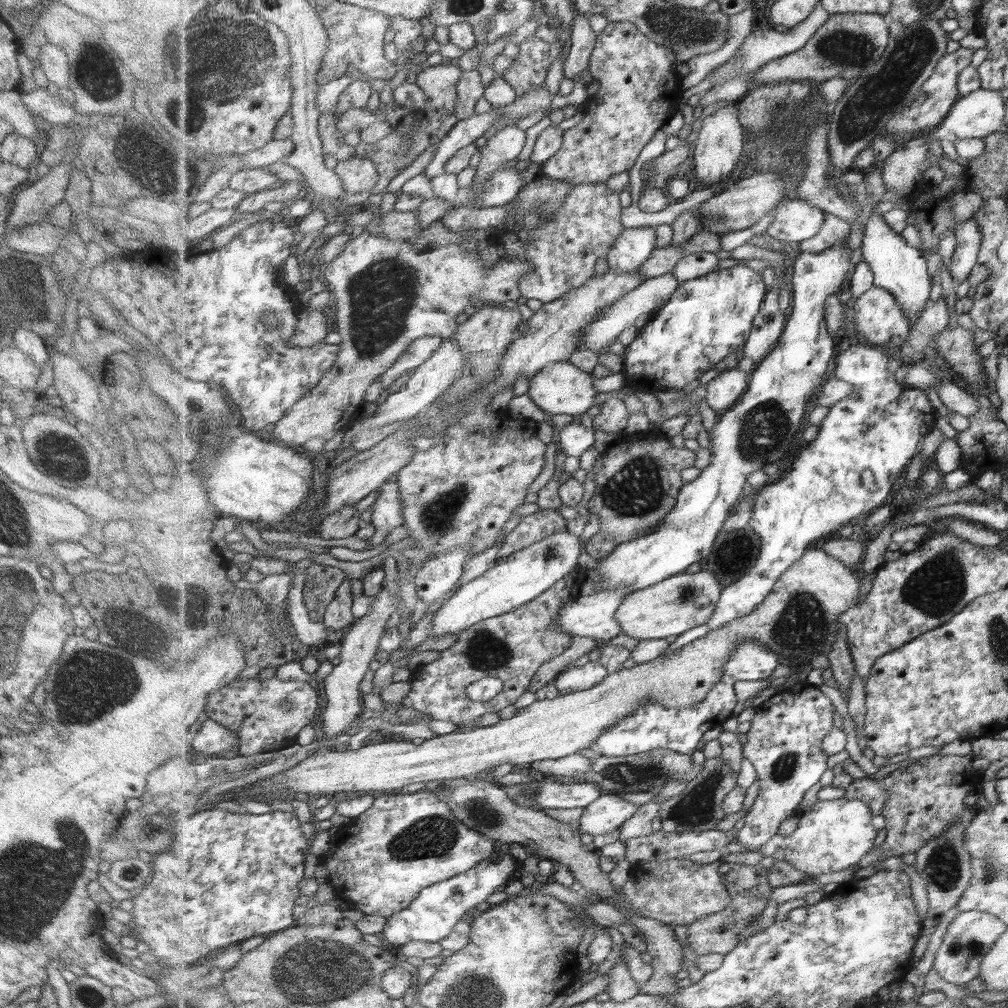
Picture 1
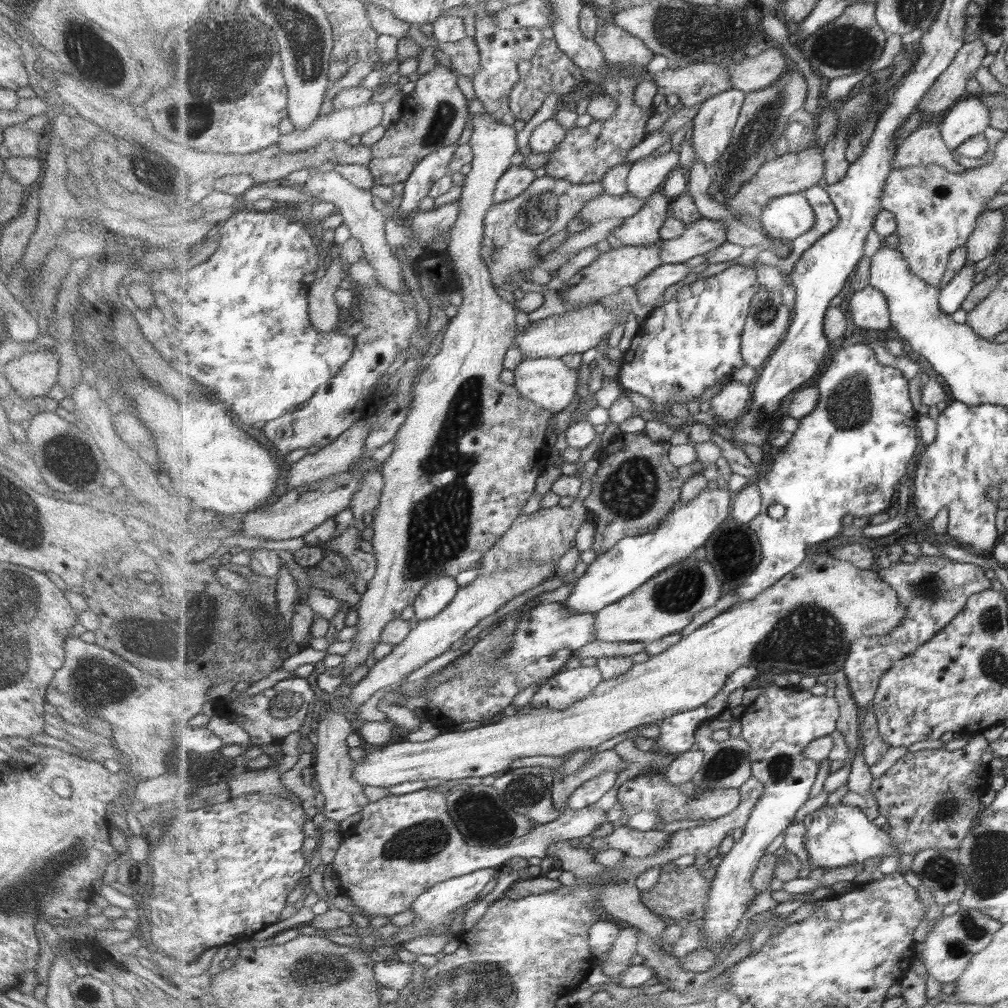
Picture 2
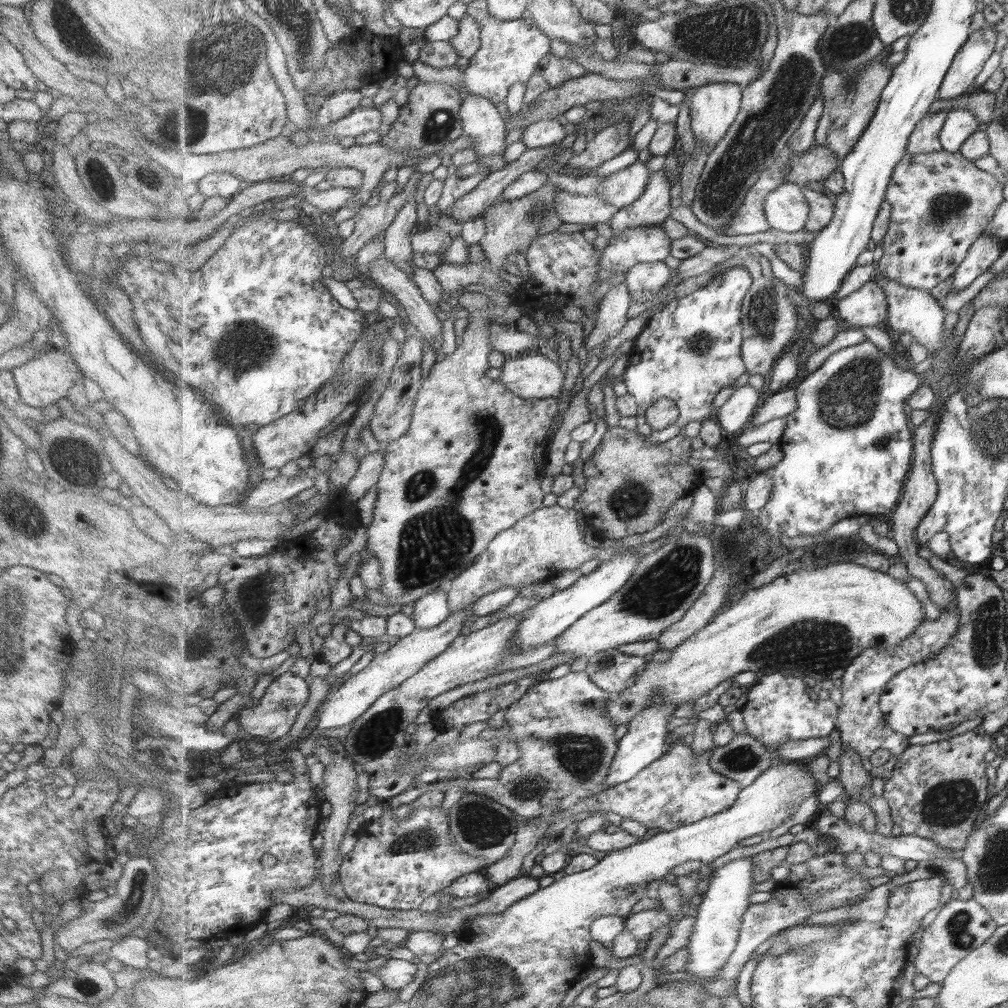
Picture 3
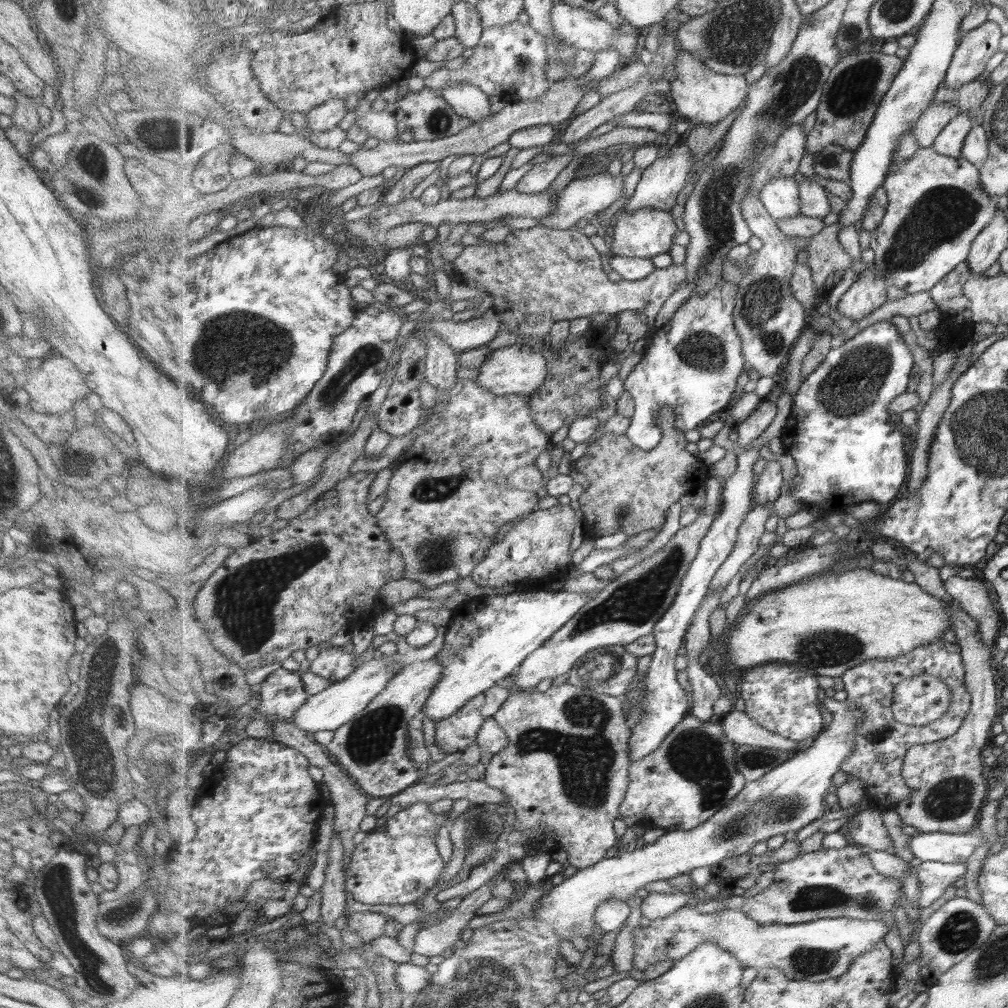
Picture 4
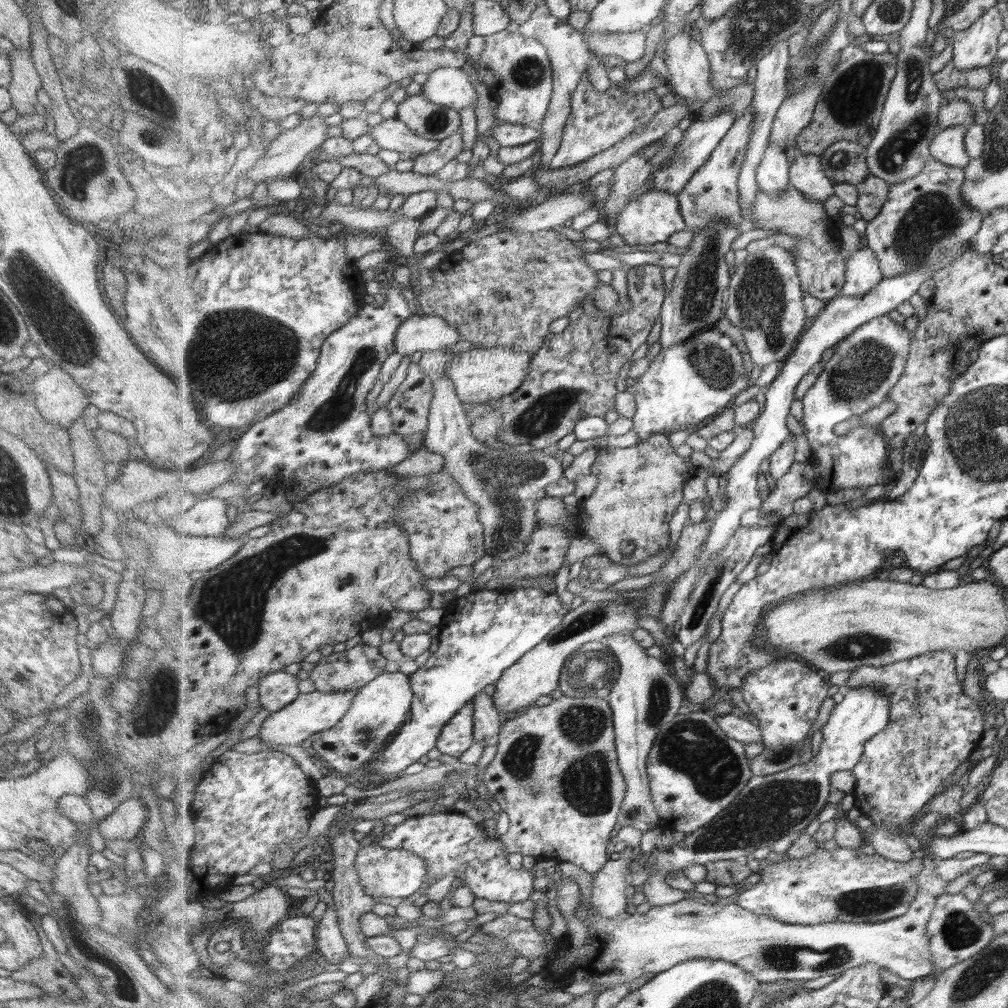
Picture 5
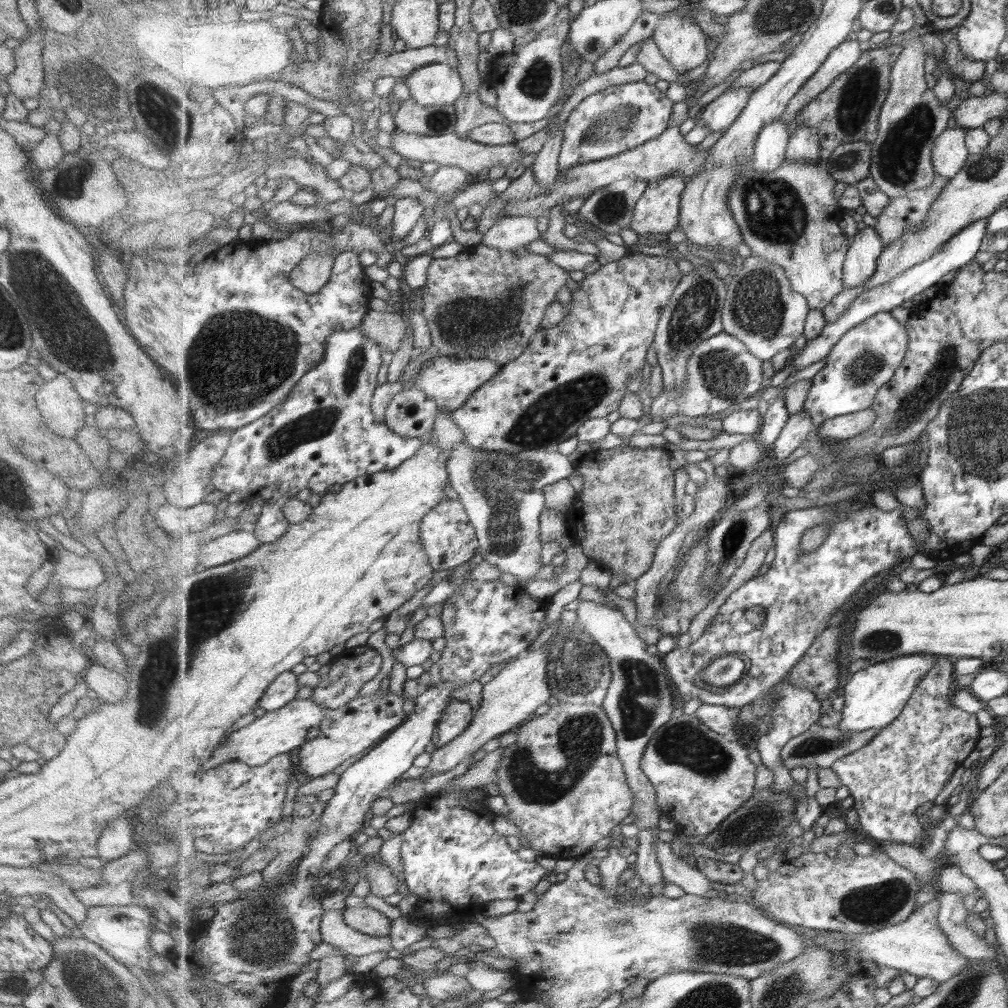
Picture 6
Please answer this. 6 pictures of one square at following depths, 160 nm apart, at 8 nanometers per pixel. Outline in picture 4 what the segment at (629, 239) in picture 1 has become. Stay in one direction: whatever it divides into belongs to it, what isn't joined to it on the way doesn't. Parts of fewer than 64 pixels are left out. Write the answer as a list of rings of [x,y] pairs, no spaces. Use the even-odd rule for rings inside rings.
[[[687,143],[669,149],[669,156],[659,158],[651,167],[642,172],[636,191],[624,209],[625,213],[638,211],[640,208],[667,209],[669,211],[677,204],[677,198],[679,198],[681,190],[687,186],[689,175],[693,171],[693,156],[689,154]]]

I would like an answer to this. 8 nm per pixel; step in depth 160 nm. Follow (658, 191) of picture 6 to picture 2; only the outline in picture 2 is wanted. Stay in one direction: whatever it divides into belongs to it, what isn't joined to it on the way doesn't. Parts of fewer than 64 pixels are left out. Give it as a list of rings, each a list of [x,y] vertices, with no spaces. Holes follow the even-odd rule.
[[[659,239],[651,246],[623,246],[623,248],[610,248],[607,252],[600,254],[589,266],[581,269],[575,274],[574,280],[567,283],[561,290],[560,297],[569,304],[579,304],[574,308],[587,306],[588,300],[594,304],[599,303],[600,298],[611,296],[625,286],[635,286],[636,282],[643,280],[650,272],[663,265],[661,260],[661,247],[664,240]]]

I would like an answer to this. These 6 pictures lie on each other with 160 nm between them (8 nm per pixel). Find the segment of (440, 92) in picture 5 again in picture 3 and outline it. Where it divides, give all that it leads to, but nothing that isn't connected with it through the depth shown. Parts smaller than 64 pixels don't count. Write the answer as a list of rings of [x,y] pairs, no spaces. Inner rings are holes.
[[[469,92],[463,94],[460,116],[464,135],[473,138],[471,149],[477,152],[479,160],[497,154],[503,156],[507,148],[505,136],[509,130],[492,100]]]

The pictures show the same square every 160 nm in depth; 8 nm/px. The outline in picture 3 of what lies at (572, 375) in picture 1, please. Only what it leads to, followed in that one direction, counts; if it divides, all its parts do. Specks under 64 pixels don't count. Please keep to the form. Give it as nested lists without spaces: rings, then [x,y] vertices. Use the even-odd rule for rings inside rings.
[[[541,353],[506,356],[499,380],[523,399],[556,398],[567,378],[563,363]]]

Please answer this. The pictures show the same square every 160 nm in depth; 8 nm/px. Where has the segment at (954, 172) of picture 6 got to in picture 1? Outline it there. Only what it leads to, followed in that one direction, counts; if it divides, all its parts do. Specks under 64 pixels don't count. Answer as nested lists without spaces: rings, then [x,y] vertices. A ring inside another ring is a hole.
[[[983,88],[961,96],[933,136],[953,144],[967,138],[985,139],[1005,126],[1005,101],[1001,91]]]

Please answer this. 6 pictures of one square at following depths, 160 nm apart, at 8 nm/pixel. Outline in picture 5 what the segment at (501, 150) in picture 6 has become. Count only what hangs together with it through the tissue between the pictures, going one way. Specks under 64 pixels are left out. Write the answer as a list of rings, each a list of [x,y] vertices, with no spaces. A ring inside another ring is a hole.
[[[397,118],[384,119],[370,128],[369,135],[379,148],[399,153],[403,161],[429,155],[441,145],[439,140],[427,140],[415,134],[413,129]]]

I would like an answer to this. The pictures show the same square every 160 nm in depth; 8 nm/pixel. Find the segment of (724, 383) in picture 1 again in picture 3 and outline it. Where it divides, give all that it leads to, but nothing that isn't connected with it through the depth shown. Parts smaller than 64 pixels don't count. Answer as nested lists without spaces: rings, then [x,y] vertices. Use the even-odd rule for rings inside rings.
[[[746,384],[737,388],[725,404],[716,410],[713,417],[727,434],[739,432],[754,417],[759,402],[761,402],[761,392]]]

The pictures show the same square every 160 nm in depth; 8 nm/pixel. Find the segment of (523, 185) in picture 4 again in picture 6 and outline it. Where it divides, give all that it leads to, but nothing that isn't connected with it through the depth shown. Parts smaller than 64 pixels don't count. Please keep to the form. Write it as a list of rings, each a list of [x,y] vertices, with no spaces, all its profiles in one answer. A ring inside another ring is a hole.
[[[631,81],[593,93],[569,114],[560,154],[560,171],[614,158],[659,139],[670,128],[669,122],[673,120],[673,116],[673,102],[655,83]]]

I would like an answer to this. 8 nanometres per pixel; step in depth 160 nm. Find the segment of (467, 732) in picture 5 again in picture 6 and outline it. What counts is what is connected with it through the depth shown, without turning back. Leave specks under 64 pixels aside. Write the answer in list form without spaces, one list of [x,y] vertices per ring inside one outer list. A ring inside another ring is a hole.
[[[451,699],[450,706],[445,707],[437,724],[437,732],[432,743],[436,749],[445,748],[455,738],[462,736],[474,720],[474,711],[475,708],[469,701]]]

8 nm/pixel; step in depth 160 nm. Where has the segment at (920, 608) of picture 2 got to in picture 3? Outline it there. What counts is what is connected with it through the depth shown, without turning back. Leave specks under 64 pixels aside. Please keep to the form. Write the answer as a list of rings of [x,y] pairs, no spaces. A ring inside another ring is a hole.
[[[964,579],[951,582],[955,584],[953,590],[953,601],[949,607],[941,608],[941,615],[936,620],[925,621],[921,627],[915,631],[915,635],[903,643],[895,644],[895,647],[887,649],[871,648],[867,649],[863,655],[855,658],[855,661],[845,672],[840,673],[843,692],[840,713],[837,715],[837,730],[840,732],[842,740],[841,748],[847,750],[852,748],[861,755],[864,767],[875,777],[880,777],[883,781],[889,780],[894,775],[895,767],[898,766],[898,758],[910,747],[909,736],[894,733],[894,730],[887,724],[882,711],[880,699],[886,686],[899,675],[899,672],[910,668],[913,665],[931,661],[947,649],[947,644],[957,637],[959,631],[960,614],[959,609],[959,586],[965,584]],[[879,748],[885,748],[891,752],[892,757],[883,765],[873,766],[871,764],[871,754]]]

